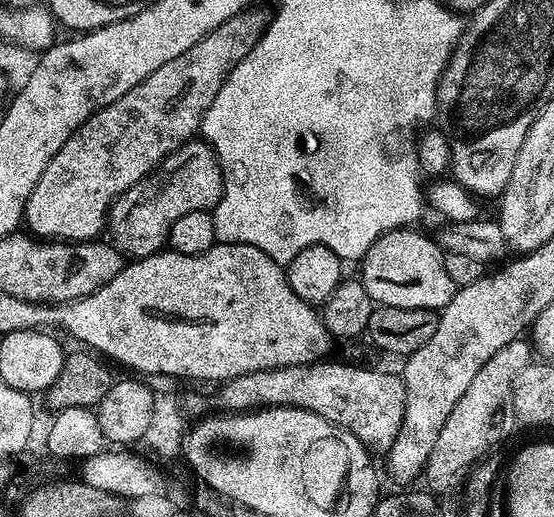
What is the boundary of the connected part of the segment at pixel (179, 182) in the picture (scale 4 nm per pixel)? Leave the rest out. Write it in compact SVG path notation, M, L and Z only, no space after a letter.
M194 138L186 142L182 148L176 148L171 155L165 157L148 176L144 176L139 182L118 196L113 202L113 207L107 213L107 232L110 232L112 243L122 253L130 257L140 258L143 256L154 256L166 247L169 239L171 226L183 214L192 212L203 212L217 207L223 194L223 178L221 177L221 163L217 161L216 154L212 148L205 143L204 139Z

